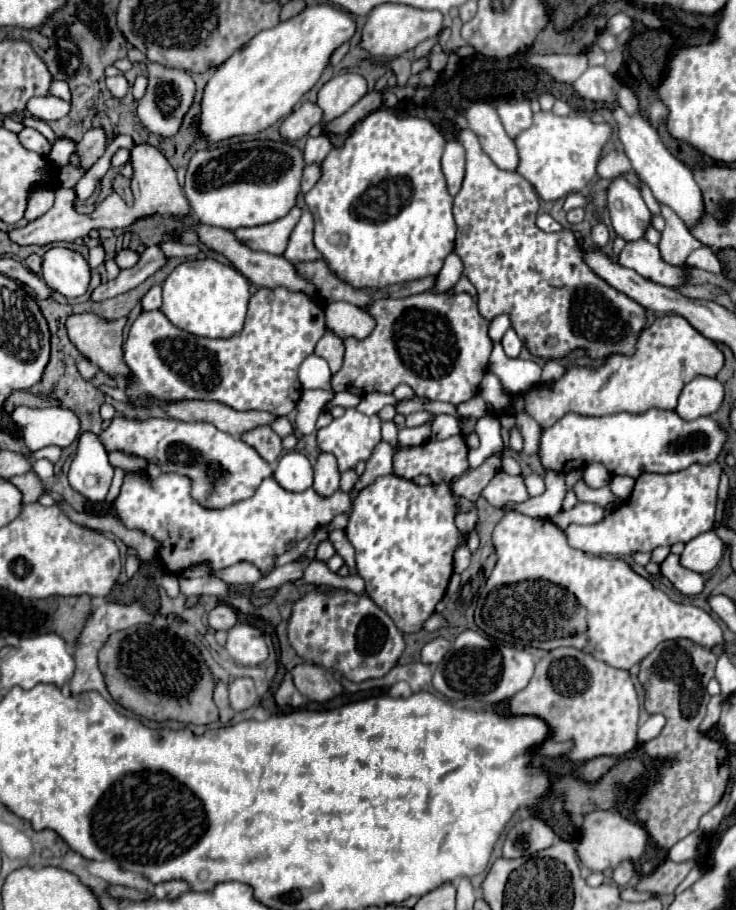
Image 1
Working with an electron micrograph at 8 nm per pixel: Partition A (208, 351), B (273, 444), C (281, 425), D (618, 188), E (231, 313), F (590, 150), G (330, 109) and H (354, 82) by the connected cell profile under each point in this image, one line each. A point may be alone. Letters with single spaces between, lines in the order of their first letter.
A
B
C
D
E
F
G H

